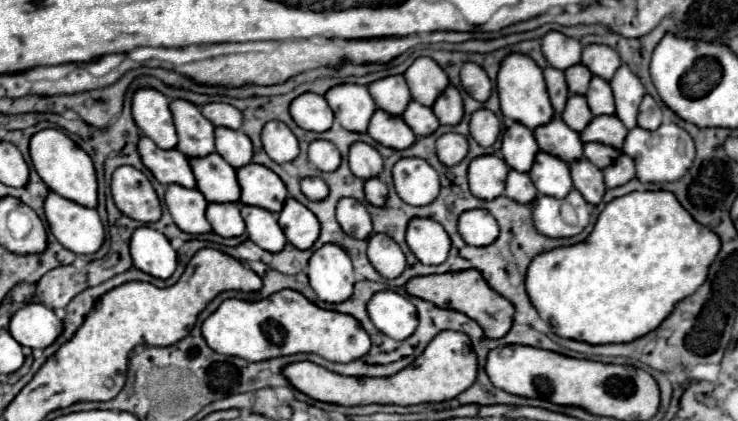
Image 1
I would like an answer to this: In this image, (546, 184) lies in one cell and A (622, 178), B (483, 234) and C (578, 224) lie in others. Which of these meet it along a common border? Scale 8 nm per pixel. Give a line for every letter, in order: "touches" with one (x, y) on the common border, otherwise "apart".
A: apart
B: apart
C: touches (556, 197)

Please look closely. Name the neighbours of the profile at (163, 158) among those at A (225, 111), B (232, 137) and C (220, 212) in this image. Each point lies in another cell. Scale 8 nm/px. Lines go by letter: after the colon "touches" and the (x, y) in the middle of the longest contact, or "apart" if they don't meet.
A: apart
B: apart
C: apart

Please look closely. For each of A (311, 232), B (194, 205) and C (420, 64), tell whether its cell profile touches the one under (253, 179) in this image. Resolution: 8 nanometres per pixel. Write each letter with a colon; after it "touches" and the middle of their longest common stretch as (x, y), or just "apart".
A: touches (282, 206)
B: apart
C: apart

